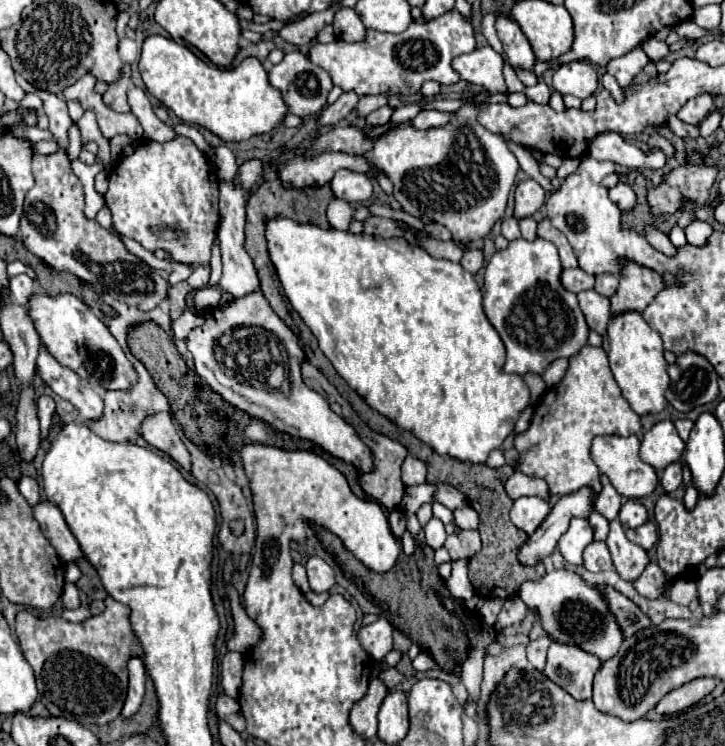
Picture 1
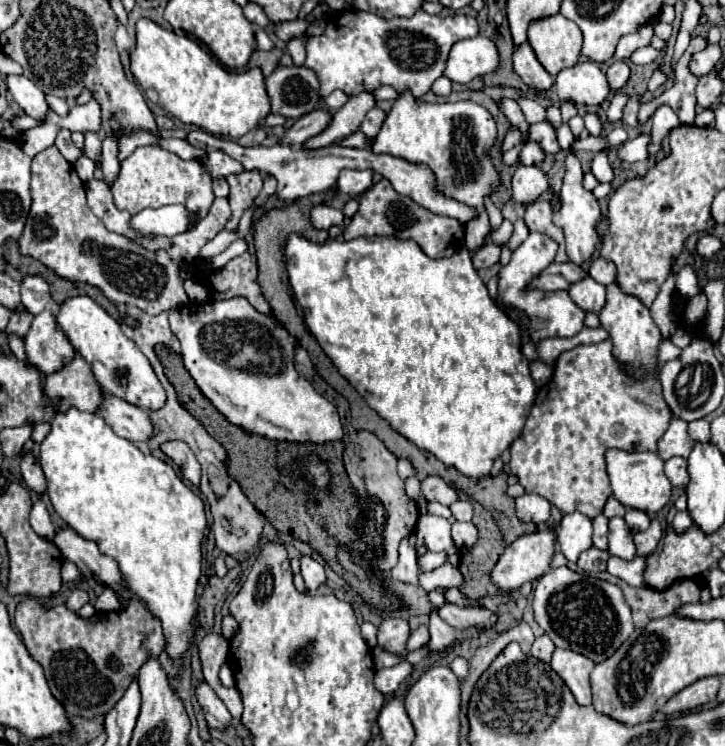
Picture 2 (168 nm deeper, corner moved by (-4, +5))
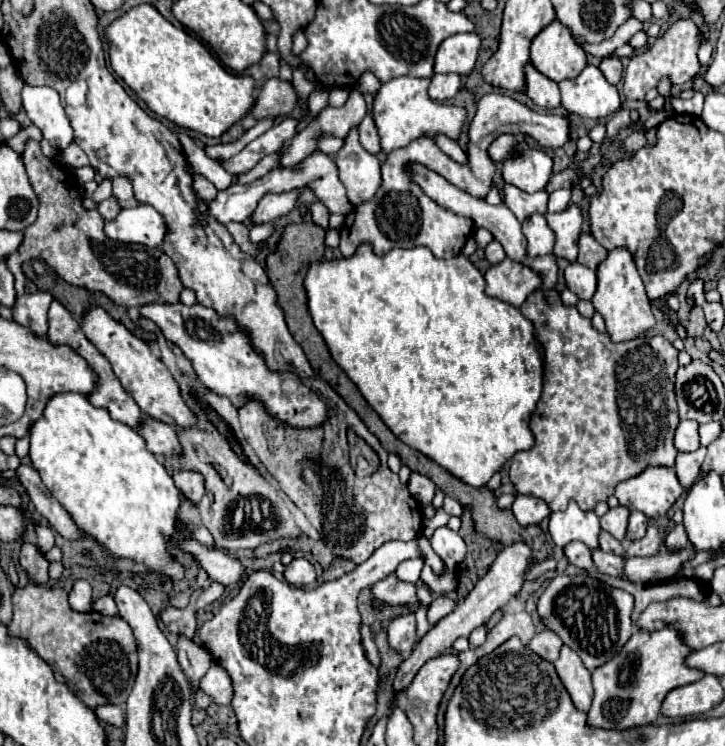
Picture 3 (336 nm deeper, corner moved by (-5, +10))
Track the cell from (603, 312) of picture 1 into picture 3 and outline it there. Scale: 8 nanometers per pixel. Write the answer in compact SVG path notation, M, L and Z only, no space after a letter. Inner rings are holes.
M572 262L564 270L566 286L582 300L590 300L596 292L596 272L580 262Z

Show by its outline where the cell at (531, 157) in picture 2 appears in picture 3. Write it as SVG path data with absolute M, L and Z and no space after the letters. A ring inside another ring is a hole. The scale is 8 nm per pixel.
M498 136L488 146L488 154L490 154L490 158L494 162L502 162L502 160L506 160L514 152L514 144L516 144L516 138L514 136Z

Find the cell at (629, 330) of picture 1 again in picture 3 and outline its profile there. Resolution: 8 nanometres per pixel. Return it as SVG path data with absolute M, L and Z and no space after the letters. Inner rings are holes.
M626 248L608 250L608 256L600 262L596 274L598 274L598 288L596 294L592 296L592 304L602 314L610 338L614 342L626 342L652 330L654 316L650 308L650 300L646 296L642 278L634 266L632 254Z

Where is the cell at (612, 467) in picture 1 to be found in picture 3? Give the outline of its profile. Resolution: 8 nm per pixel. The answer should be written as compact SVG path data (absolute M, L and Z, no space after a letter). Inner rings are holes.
M646 468L640 476L620 482L614 496L628 510L638 510L658 520L666 516L682 492L684 488L672 468Z

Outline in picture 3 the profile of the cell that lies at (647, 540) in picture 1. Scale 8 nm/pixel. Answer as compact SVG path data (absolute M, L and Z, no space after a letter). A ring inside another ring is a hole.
M648 526L644 538L628 544L626 556L654 556L654 554L658 554L660 546L662 546L660 532L656 530L656 526Z

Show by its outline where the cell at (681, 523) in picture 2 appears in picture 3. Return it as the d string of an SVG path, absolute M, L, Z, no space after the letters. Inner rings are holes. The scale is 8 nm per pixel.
M678 524L678 526L674 526L674 530L666 536L666 548L670 550L670 552L678 552L678 550L682 550L682 548L686 548L688 546L688 538L686 538L686 532L684 532L684 526L682 524Z

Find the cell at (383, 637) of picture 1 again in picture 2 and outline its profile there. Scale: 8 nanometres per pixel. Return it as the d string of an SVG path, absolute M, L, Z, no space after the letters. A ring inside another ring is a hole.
M387 617L383 619L383 623L377 627L377 641L379 647L391 653L405 653L405 643L409 637L409 625L407 619L399 619L399 617Z

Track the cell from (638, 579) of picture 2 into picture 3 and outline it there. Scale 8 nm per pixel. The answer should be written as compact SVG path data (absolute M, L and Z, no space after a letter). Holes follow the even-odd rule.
M594 550L592 560L594 560L594 566L604 574L610 574L610 576L622 574L622 568L624 568L624 558L622 556L606 554L602 550Z

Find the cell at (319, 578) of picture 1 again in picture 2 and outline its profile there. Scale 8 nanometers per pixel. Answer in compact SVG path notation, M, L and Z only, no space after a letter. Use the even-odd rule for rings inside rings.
M303 557L303 559L301 559L301 575L303 575L305 585L307 585L307 589L309 589L311 593L317 591L317 587L327 581L325 567L323 567L319 561L315 561L313 557Z

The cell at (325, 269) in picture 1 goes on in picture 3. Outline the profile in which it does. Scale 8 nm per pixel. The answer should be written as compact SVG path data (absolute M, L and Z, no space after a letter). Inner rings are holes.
M370 244L358 246L352 258L342 260L324 260L312 264L306 276L306 292L308 292L308 306L314 320L314 326L324 336L332 358L338 366L348 374L348 378L358 386L366 402L376 410L376 414L384 420L384 424L408 446L416 448L418 452L426 454L430 460L440 464L444 470L454 474L458 480L466 482L468 486L482 488L488 480L520 450L530 450L534 446L534 434L530 430L530 418L536 410L536 402L542 392L542 360L534 338L534 326L522 312L498 298L490 298L484 294L484 276L478 268L464 256L458 254L454 258L434 258L426 246L416 248L394 248L386 256L376 256Z

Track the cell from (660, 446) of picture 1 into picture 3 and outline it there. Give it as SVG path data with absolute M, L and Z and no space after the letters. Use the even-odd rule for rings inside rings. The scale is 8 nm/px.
M682 420L676 436L674 436L674 444L680 452L694 452L700 448L700 436L698 436L698 422L694 420Z

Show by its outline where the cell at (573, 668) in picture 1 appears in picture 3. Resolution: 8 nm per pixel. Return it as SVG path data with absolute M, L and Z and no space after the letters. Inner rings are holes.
M562 646L560 658L554 662L554 668L556 668L564 688L568 690L574 706L582 712L588 712L594 692L592 692L590 672L584 668L578 654L574 650L570 650L568 646Z

